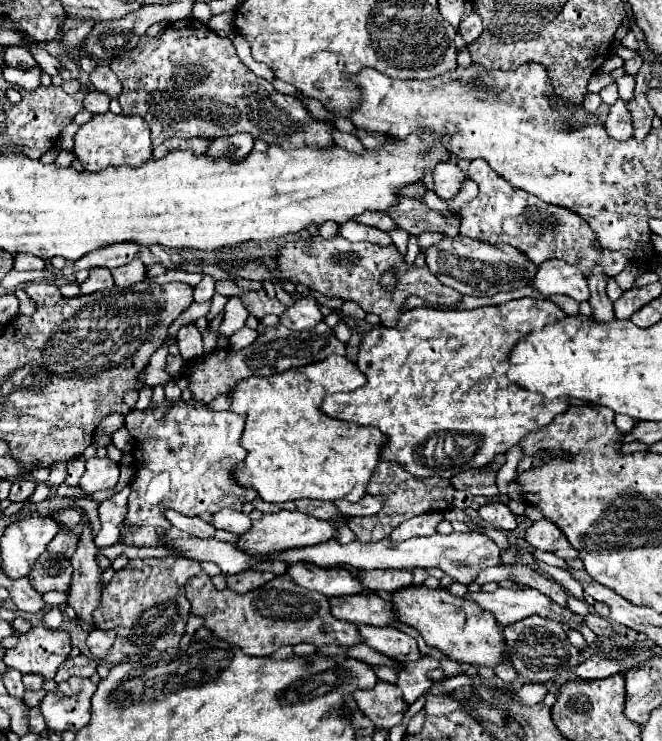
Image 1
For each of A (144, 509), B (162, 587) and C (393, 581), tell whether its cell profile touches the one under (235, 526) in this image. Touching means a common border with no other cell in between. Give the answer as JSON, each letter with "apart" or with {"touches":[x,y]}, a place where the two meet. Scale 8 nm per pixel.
{"A":{"touches":[229,508]},"B":"apart","C":"apart"}

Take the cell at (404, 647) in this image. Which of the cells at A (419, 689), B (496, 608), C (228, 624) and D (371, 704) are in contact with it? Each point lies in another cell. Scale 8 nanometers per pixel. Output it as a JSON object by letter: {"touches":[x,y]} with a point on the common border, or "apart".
{"A":{"touches":[413,660]},"B":"apart","C":{"touches":[360,634]},"D":"apart"}

